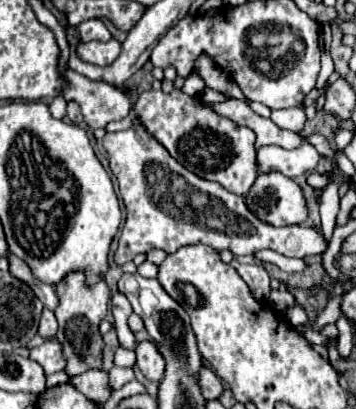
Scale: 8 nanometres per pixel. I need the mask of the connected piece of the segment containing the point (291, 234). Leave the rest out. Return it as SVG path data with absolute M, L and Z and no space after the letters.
M135 124L131 130L105 134L103 148L107 150L109 168L113 170L119 194L125 202L127 220L121 228L115 264L123 266L133 260L139 252L147 254L153 248L165 250L167 254L175 252L185 244L209 244L217 252L231 250L237 254L255 254L257 250L275 250L283 256L305 258L325 254L329 242L323 232L313 226L283 226L275 228L263 224L245 204L243 196L227 192L221 184L203 180L183 168L171 154L155 142L141 124Z

